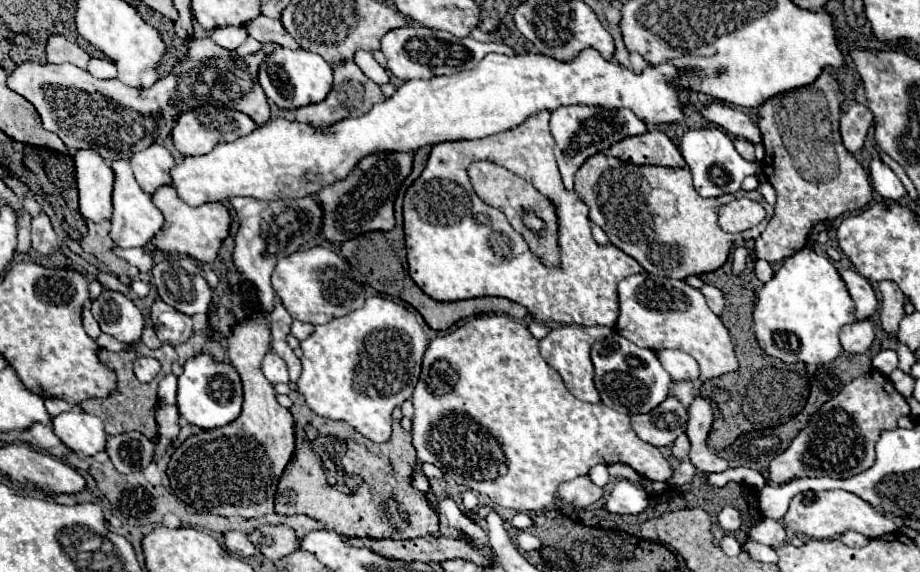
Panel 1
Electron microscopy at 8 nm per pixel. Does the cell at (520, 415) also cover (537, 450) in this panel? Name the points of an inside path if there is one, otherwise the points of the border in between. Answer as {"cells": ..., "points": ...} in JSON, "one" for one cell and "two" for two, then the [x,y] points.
{"cells":"one","points":[[535,450]]}

